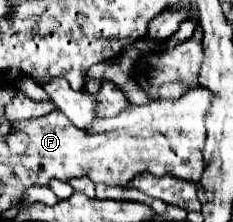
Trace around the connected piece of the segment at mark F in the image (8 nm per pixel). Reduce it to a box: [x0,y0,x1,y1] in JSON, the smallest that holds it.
[18,87,214,185]

